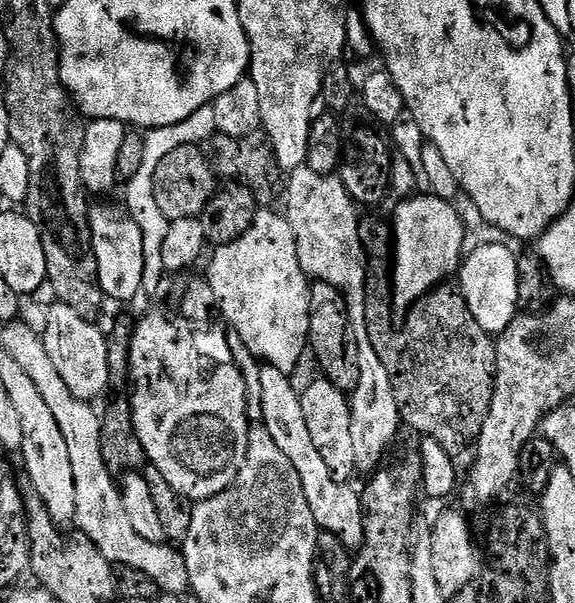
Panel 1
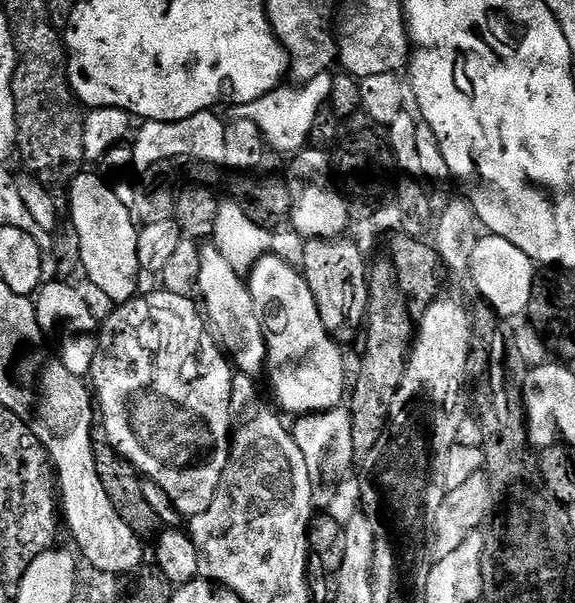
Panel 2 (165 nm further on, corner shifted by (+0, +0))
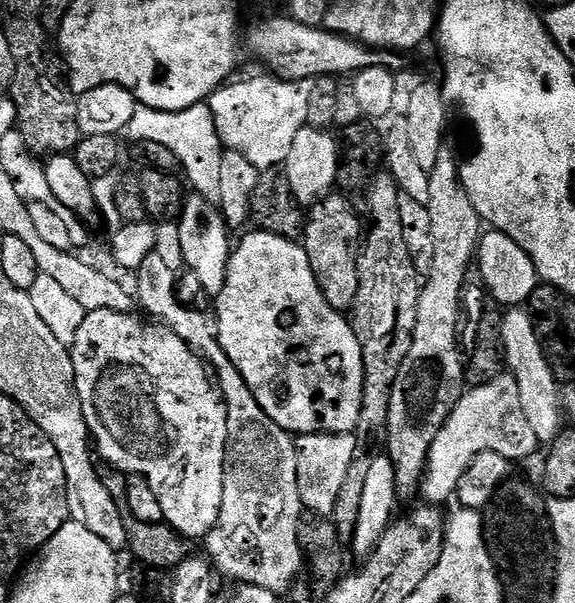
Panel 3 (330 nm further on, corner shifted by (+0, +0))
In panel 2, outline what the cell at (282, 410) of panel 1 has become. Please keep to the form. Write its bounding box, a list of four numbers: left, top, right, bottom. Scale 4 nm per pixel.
[198,242,266,378]

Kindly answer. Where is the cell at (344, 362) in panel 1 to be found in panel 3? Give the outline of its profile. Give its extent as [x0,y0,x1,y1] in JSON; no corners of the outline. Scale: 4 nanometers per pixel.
[302,194,362,313]

